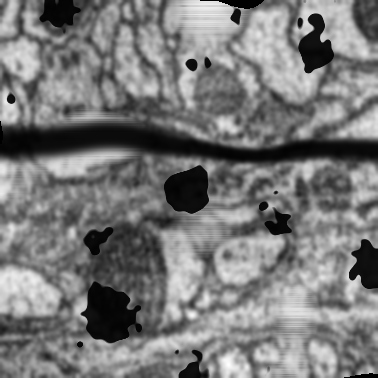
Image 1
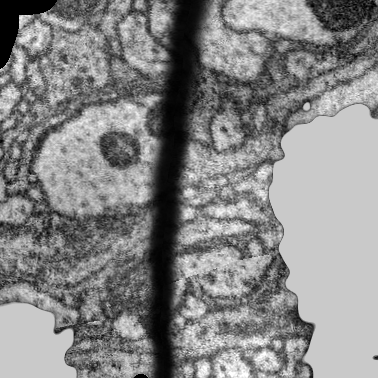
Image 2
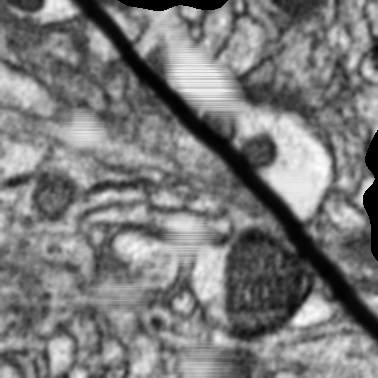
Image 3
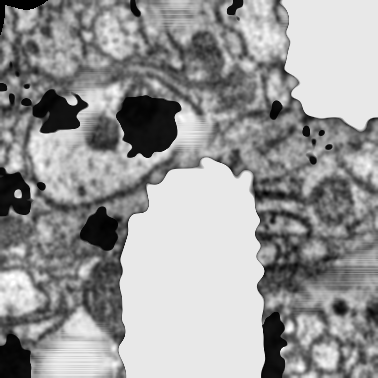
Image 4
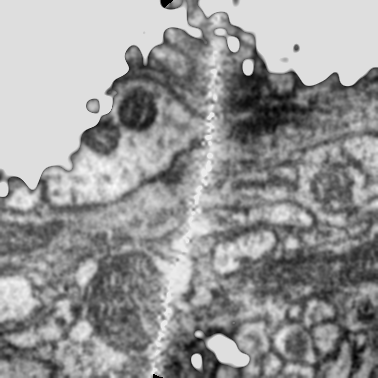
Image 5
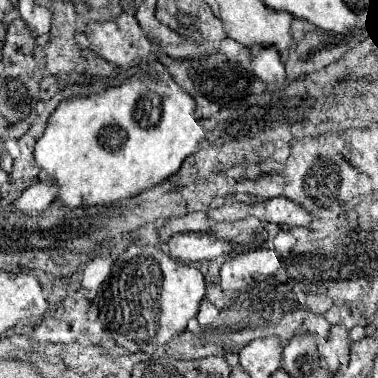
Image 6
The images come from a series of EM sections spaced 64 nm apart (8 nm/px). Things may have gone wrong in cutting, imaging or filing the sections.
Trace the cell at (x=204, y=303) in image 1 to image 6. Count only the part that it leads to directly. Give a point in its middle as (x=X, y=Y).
(x=207, y=312)

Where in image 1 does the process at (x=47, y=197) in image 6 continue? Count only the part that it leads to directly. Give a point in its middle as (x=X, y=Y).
(x=1, y=175)

